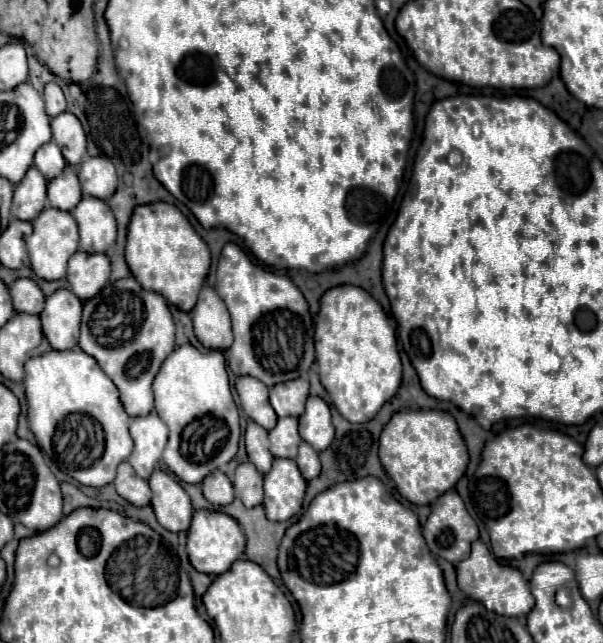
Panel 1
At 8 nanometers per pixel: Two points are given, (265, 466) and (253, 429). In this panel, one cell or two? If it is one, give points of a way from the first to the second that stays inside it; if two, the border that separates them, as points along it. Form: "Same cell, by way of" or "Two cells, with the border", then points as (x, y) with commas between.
Same cell, by way of (259, 448)

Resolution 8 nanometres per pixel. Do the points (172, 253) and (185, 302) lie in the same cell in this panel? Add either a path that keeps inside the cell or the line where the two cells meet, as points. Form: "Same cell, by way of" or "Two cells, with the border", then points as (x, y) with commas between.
Same cell, by way of (187, 278)

